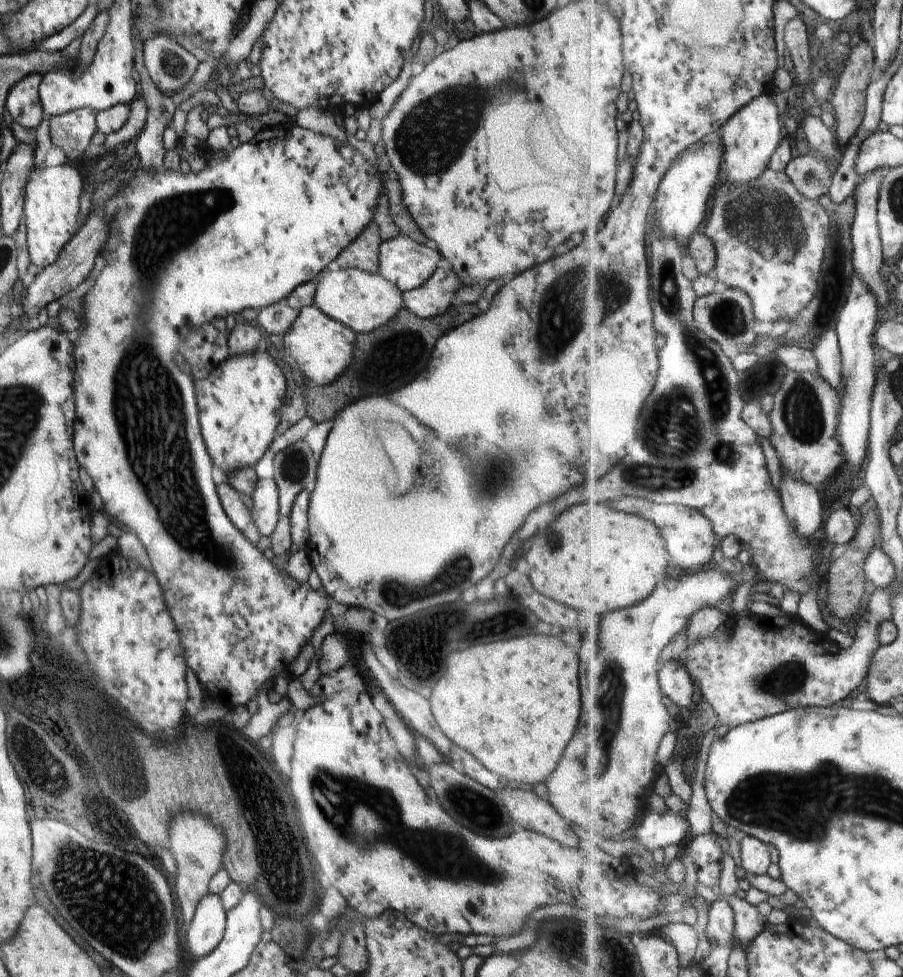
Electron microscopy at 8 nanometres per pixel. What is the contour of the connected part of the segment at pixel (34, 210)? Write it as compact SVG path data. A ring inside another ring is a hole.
M65 162L57 167L36 167L31 171L25 186L23 217L27 226L27 247L30 260L38 268L45 269L56 262L62 249L78 230L80 194L84 191L85 180L75 167Z

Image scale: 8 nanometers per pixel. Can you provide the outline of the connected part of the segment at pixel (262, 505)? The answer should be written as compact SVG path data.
M258 479L252 498L251 515L260 534L270 536L276 528L279 517L279 492L274 479Z

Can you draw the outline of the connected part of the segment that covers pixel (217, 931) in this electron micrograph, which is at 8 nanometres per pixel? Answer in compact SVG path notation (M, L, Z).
M208 894L200 899L193 919L188 923L186 942L196 956L205 957L225 936L226 910L220 895Z

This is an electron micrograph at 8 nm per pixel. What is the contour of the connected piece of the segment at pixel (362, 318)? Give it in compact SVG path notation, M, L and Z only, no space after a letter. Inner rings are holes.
M340 268L316 278L316 292L313 304L330 318L345 324L356 334L370 332L384 326L405 306L402 292L384 277L371 275L360 269Z

